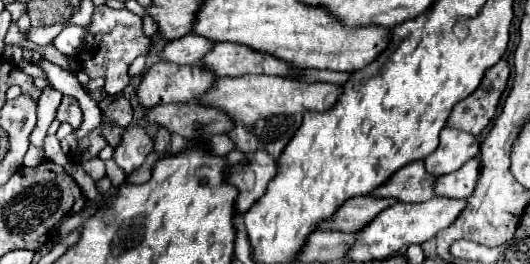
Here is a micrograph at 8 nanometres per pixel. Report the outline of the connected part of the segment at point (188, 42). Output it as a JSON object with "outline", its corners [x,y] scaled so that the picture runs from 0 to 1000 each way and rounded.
{"outline":[[[355,129],[343,136],[340,152],[317,159],[302,212],[328,242],[374,242],[392,197],[400,197],[400,174],[404,174],[400,152],[389,152],[385,136],[374,129]]]}

